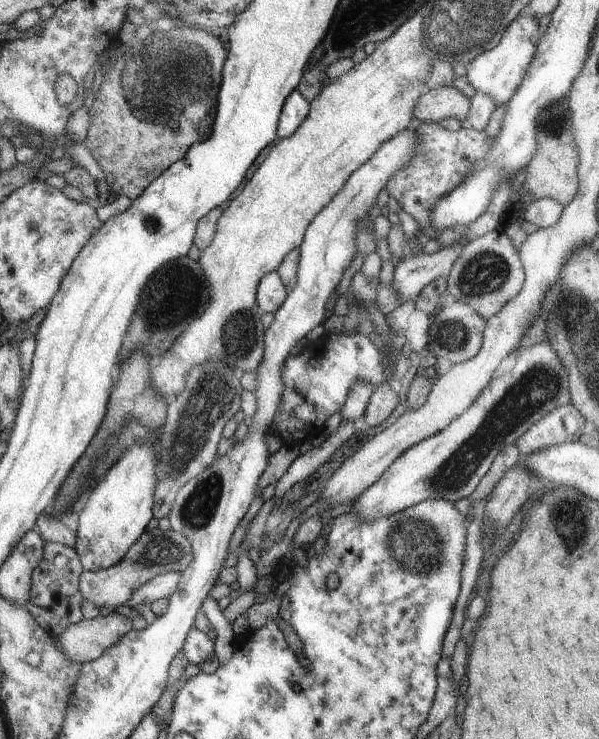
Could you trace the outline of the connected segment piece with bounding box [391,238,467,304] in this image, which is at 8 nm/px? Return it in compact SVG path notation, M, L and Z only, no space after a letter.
M460 238L452 246L433 254L411 255L397 263L391 286L400 298L401 304L415 301L420 291L436 278L446 278L466 243L466 238Z

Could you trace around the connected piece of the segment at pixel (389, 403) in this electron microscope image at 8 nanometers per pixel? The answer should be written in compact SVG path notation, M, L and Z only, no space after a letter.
M382 382L375 386L375 390L370 397L367 409L364 412L364 420L372 429L374 426L382 424L399 403L398 394L388 386L388 382Z

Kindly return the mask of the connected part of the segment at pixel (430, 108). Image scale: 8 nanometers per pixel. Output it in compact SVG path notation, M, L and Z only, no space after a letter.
M456 87L429 89L418 98L413 118L421 123L436 123L444 118L456 118L461 123L468 118L471 100Z

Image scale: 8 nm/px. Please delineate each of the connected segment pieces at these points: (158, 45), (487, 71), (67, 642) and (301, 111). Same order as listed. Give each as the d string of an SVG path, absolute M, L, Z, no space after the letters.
M177 26L167 31L153 31L145 40L136 46L129 47L125 54L120 56L103 76L103 82L95 99L89 105L90 126L87 130L86 140L81 143L86 146L96 159L105 174L105 182L118 195L134 200L142 191L159 175L162 174L173 162L184 158L187 150L194 144L209 137L213 127L213 118L217 113L218 95L224 63L227 59L225 42L218 42L216 36L210 36L210 31L200 30L200 27Z
M520 14L506 27L500 42L490 50L486 50L474 58L466 65L466 78L476 92L490 94L490 98L496 102L497 106L502 106L516 94L520 82L524 80L524 75L534 54L542 35L545 31L538 25L539 20L532 14Z
M116 611L107 617L83 618L68 626L60 638L54 637L54 642L68 660L83 664L100 658L104 650L120 642L132 630L132 621Z
M298 89L288 95L279 114L277 138L286 138L298 130L308 116L311 107L309 104L310 102L298 92Z

